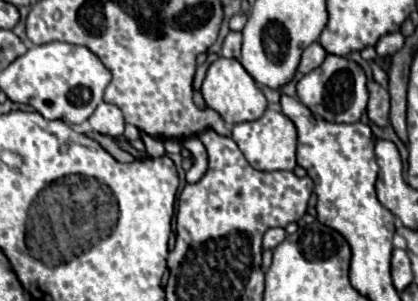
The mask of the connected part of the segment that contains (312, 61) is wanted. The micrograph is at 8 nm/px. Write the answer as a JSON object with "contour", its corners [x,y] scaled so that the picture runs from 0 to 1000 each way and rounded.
{"contour":[[[751,140],[751,146],[742,146],[742,153],[722,173],[713,233],[718,233],[722,246],[732,246],[732,239],[751,233],[756,219],[766,219],[766,206],[770,206],[775,193],[780,193],[780,166],[775,166],[761,140]]]}

